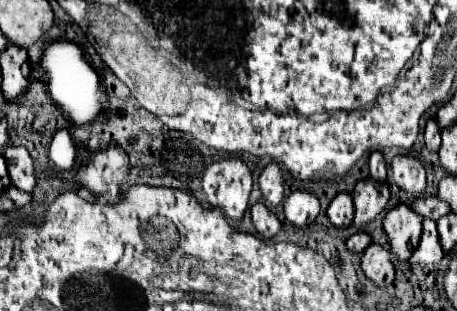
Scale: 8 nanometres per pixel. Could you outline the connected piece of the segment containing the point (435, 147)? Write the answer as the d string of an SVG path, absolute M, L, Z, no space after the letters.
M430 120L430 122L426 124L424 142L426 142L426 148L428 148L430 152L438 152L438 150L440 150L440 128L438 128L436 120Z

